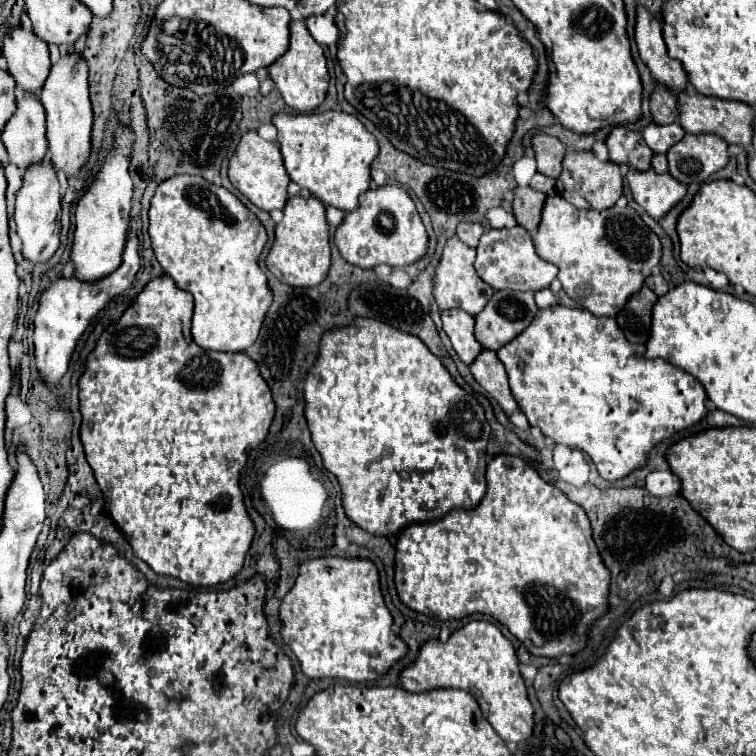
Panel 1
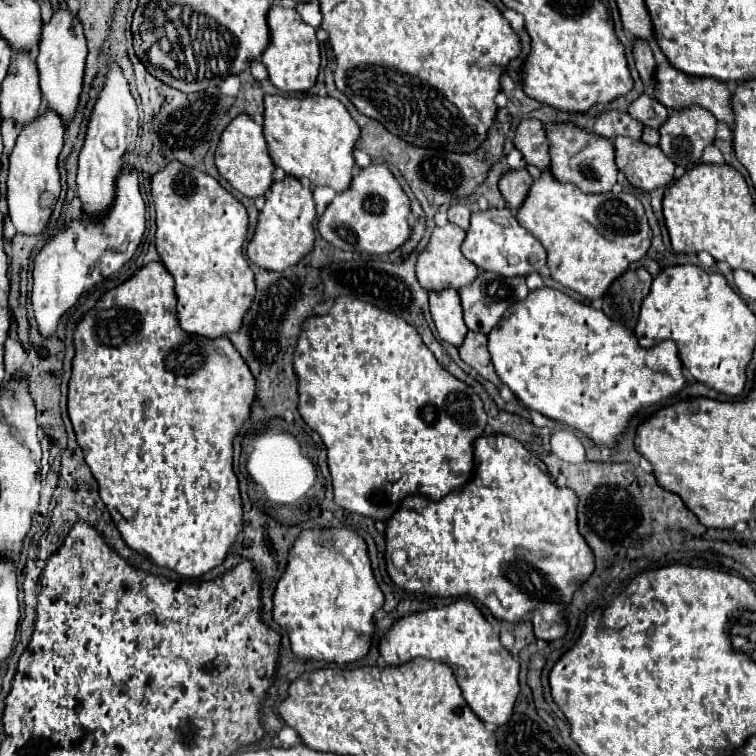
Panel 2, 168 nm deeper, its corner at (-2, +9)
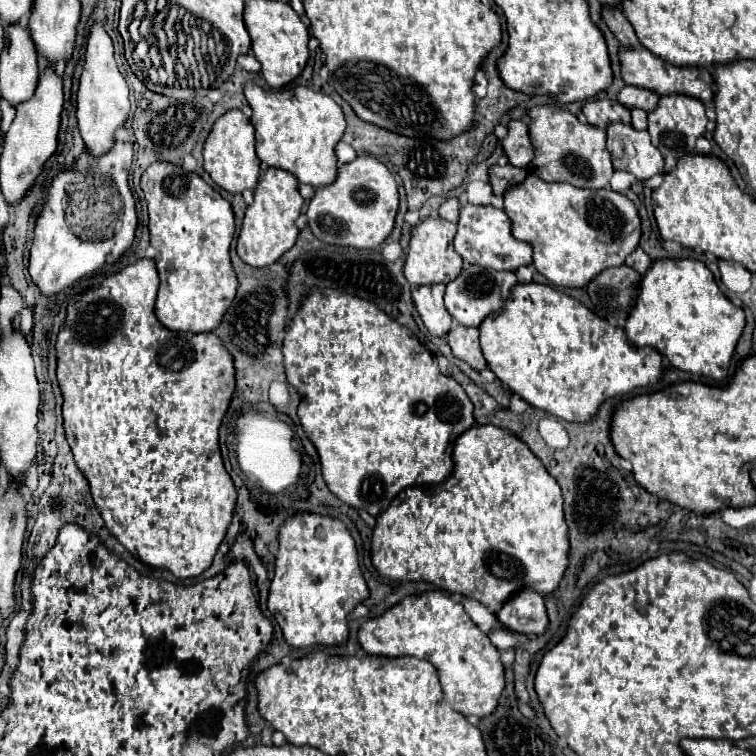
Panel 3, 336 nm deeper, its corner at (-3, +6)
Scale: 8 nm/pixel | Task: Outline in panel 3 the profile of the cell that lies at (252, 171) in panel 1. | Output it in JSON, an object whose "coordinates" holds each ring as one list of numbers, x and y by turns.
{"coordinates":[[230,110,222,118,216,120,212,132,204,144,204,170,210,178,224,188,226,192,238,194,244,190,254,190,260,170,260,158,256,156,256,142,254,142,254,126,240,110]]}

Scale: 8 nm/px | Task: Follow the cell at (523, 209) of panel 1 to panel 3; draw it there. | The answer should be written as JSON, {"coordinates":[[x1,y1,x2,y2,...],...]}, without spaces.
{"coordinates":[[512,164,506,166,492,166,490,168,490,184,496,196,504,196,512,186,518,186,528,176,526,168,516,168]]}

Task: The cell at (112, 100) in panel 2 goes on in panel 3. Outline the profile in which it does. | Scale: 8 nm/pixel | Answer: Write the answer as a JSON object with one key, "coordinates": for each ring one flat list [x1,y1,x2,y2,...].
{"coordinates":[[94,24,86,44,86,64,80,76,76,116,82,140,92,156,106,154,116,142,116,130,130,120,130,88,114,60,114,46,102,24]]}

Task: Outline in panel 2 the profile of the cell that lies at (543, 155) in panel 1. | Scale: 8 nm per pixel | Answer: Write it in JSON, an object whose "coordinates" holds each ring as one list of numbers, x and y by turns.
{"coordinates":[[523,119,515,131,513,145,521,151,527,165,535,165,541,171,549,169,549,145,541,121]]}

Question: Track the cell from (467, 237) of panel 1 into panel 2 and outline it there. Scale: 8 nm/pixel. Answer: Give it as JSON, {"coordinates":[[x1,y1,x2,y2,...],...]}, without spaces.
{"coordinates":[[455,203,447,209,447,219,465,231,469,229,469,215,471,215,471,211,467,209,465,203]]}

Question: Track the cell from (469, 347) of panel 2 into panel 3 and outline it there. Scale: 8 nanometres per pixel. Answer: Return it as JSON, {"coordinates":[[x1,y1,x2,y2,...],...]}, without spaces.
{"coordinates":[[456,326,456,328,450,330,450,334,448,334,446,340,448,340,448,344,450,344,450,348,452,348,452,352,454,352,456,358,460,358,466,364,470,364,476,372,482,372,484,368,488,368,488,364,484,360,478,336,480,336,478,328]]}

